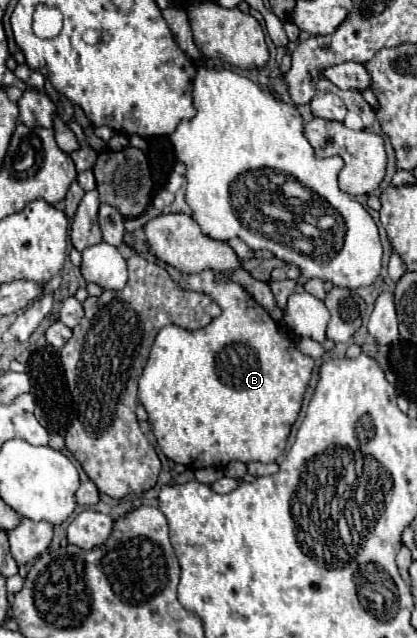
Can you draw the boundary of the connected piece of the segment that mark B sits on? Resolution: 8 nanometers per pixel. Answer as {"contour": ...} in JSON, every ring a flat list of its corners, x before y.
{"contour":[[206,269,202,273,182,275,180,287,186,287,186,289,198,291,198,293,206,293,208,297,212,297,220,305,222,313,220,313,220,317,216,321,212,321,210,325,206,325,206,327,202,327,198,331,186,331,182,327,172,327,170,325,170,327,160,329,160,333,154,339,148,363,146,363,144,373,140,377,140,383,138,383,138,397,140,397,142,405,148,411,148,421,152,425,152,431,154,431,154,437,156,437,160,449,164,451,164,455,168,459,172,459,176,463,182,463,186,467,192,467,192,469,200,469,200,467,220,467,220,469,224,469,232,461,242,461,242,463,250,463,250,461,272,463,272,461,276,461,276,457,286,447,286,441,288,441,288,435,290,435,290,429,292,429,294,421,298,419,298,413,300,413,300,407,302,407,302,399,304,399,306,387,308,387,312,371,314,371,314,359,304,355,298,349,298,343,294,339,288,339,284,329,270,317,270,313,266,309,262,309,238,283,232,283,232,281,216,283,214,281,214,273,210,269]]}

